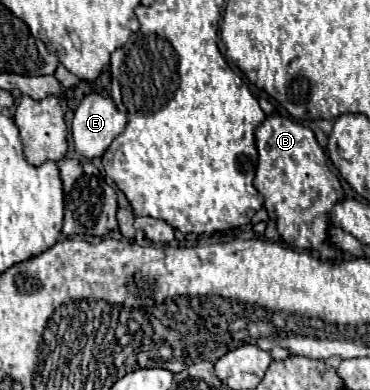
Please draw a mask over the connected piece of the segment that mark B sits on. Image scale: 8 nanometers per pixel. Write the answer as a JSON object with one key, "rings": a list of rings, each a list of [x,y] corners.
{"rings":[[[270,115],[256,129],[256,147],[260,159],[254,187],[264,195],[264,209],[276,223],[282,241],[292,249],[310,251],[312,247],[314,253],[320,251],[330,237],[330,211],[344,199],[344,191],[338,177],[328,169],[326,155],[312,129],[298,121]]]}

